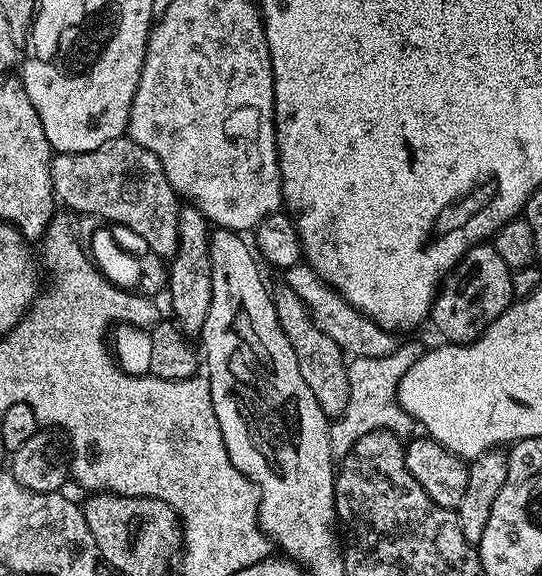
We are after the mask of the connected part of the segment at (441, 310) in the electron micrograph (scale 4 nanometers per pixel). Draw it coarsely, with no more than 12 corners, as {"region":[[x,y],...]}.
{"region":[[495,244],[466,251],[444,278],[430,325],[467,343],[513,304]]}

